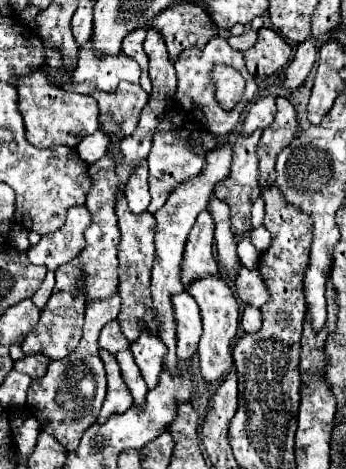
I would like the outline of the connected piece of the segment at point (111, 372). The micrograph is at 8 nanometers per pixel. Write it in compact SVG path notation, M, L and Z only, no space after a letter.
M99 349L99 355L101 355L103 363L105 363L107 394L97 423L105 423L111 415L127 411L133 405L133 397L131 397L127 385L121 379L121 369L119 369L119 365L115 361L115 355L107 353L105 349Z

